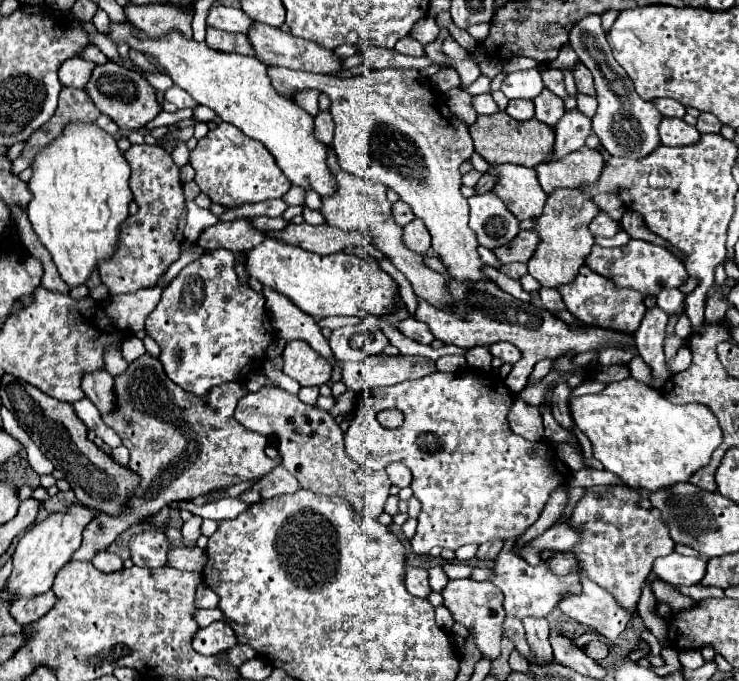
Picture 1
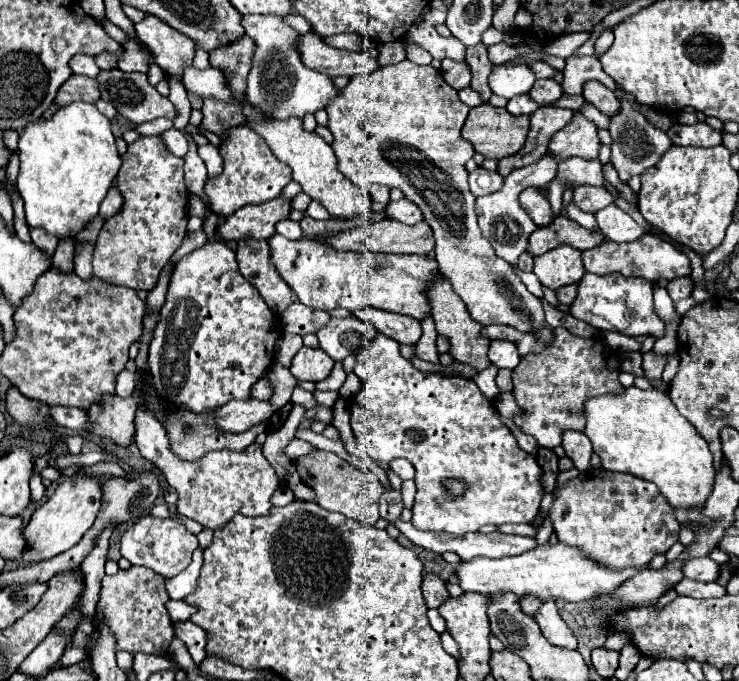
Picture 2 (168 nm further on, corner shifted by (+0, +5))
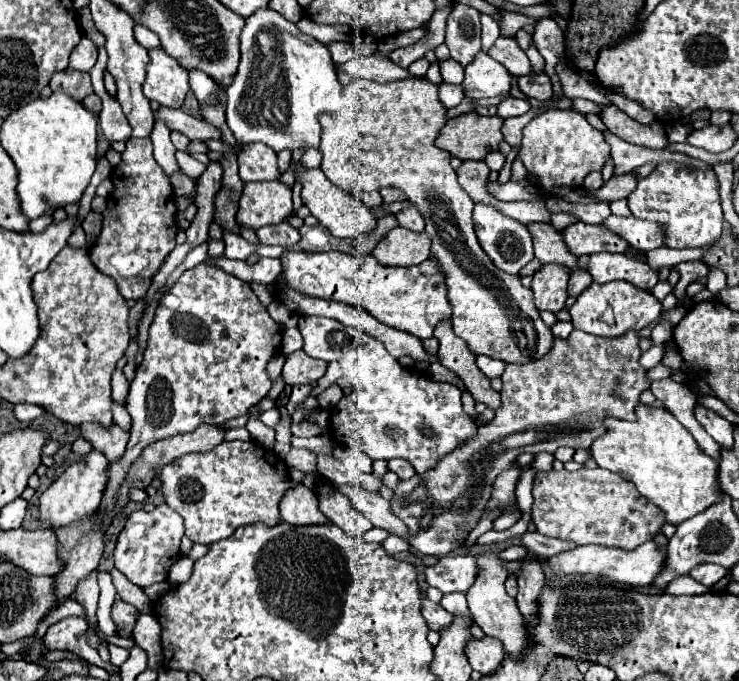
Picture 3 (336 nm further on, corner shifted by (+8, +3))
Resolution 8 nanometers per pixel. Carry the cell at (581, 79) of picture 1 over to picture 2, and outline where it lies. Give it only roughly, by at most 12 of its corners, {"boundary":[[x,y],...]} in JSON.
{"boundary":[[596,80],[584,82],[582,96],[606,116],[618,112],[610,88]]}

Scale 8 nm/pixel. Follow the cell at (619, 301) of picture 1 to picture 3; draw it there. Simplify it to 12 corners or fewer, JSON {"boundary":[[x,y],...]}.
{"boundary":[[592,282],[570,308],[574,328],[616,338],[662,312],[630,282]]}

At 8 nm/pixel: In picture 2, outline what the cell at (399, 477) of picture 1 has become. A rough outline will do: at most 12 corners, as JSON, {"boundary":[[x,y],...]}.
{"boundary":[[404,458],[392,460],[390,468],[402,480],[414,478],[414,466]]}

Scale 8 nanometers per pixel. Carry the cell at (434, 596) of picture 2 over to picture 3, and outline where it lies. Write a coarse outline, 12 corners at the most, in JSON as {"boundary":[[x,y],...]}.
{"boundary":[[422,600],[422,616],[430,630],[440,632],[452,616],[440,604]]}

